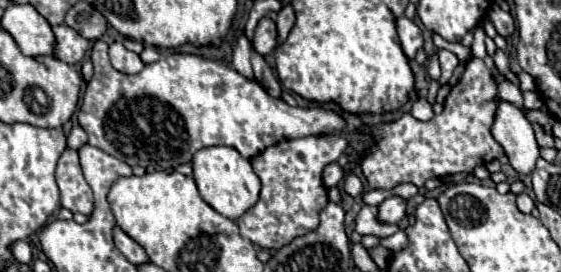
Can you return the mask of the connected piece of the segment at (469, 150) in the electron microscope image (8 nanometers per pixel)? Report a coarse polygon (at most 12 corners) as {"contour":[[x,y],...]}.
{"contour":[[471,58],[429,122],[365,128],[369,188],[471,172],[503,156],[501,98]]}

